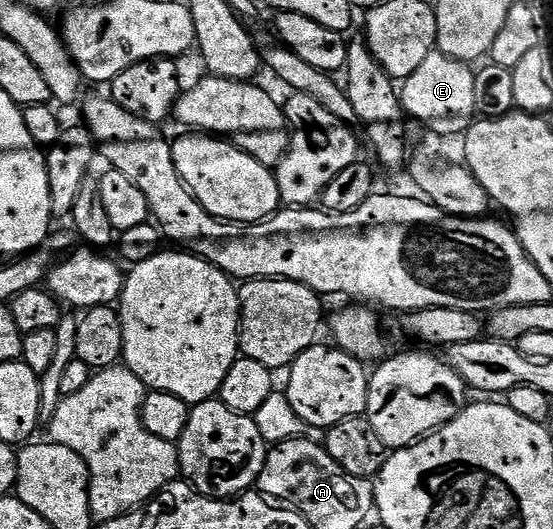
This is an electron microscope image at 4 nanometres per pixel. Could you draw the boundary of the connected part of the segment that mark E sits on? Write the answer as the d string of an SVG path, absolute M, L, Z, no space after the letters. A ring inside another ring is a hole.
M434 51L423 59L415 75L405 78L400 86L401 107L410 118L422 121L441 137L464 134L477 117L475 107L474 70L468 64L451 59L445 53Z

